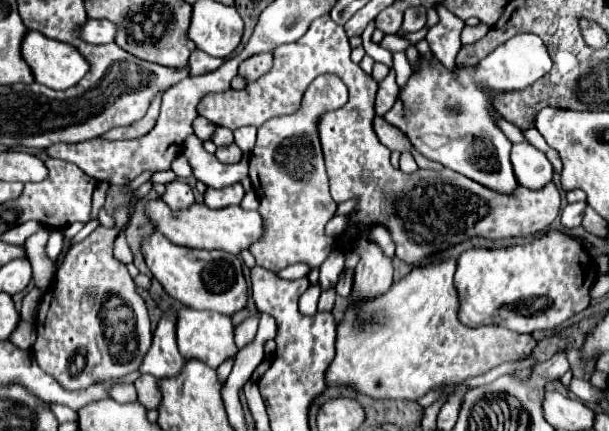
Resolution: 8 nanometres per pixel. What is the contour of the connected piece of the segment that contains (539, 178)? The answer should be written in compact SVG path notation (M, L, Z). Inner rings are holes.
M529 143L513 145L511 163L515 169L515 177L523 187L541 189L553 177L553 167L549 159L535 147L529 147Z

